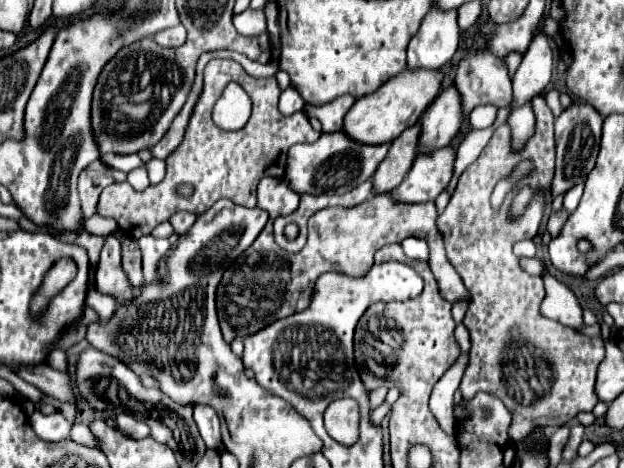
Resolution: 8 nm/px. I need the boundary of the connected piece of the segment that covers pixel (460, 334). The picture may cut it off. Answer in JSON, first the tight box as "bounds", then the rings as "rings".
{"bounds":[455,324,471,354],"rings":[[[457,324],[455,328],[455,340],[461,348],[461,354],[467,354],[471,350],[471,342],[469,342],[469,332],[463,328],[463,324]]]}

